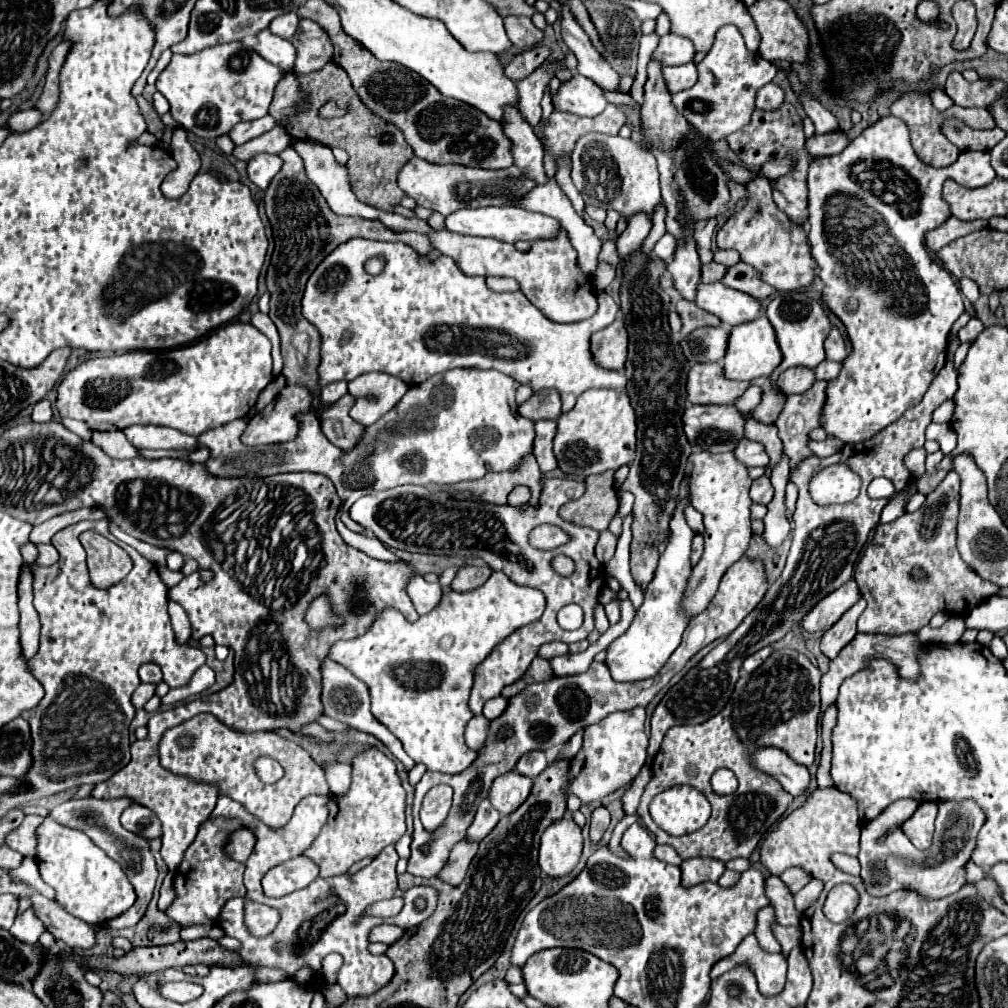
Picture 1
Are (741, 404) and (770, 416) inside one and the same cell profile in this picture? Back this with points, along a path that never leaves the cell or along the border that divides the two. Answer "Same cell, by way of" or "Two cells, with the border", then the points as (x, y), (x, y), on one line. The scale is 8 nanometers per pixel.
Two cells, with the border (742, 414), (754, 411), (754, 409), (756, 409), (756, 407), (760, 404), (760, 401), (762, 401), (762, 389), (752, 383)

